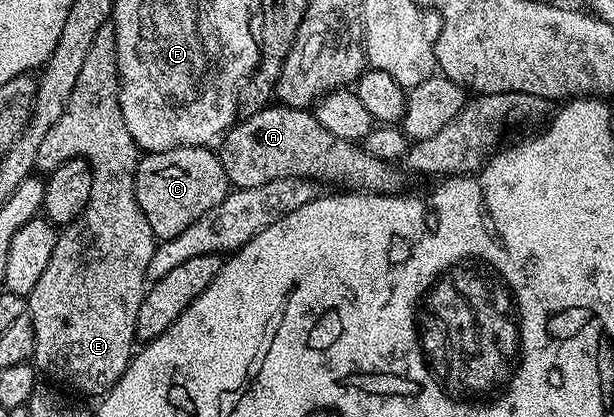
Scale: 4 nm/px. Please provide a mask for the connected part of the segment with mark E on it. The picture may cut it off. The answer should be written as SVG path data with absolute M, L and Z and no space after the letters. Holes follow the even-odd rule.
M110 22L96 30L96 38L92 38L92 47L85 57L65 110L56 120L56 124L46 132L38 149L35 169L49 174L56 167L76 157L87 160L92 166L91 197L88 198L85 210L61 229L56 250L52 250L52 259L30 291L28 299L31 309L46 308L50 304L50 316L55 320L47 322L46 328L50 332L45 332L42 329L42 316L35 314L32 318L35 329L32 363L45 379L46 376L50 379L47 381L58 386L72 383L77 376L103 376L106 380L78 380L74 384L76 391L94 396L93 398L101 398L112 390L114 381L124 374L136 351L136 318L140 314L140 302L146 297L148 273L156 247L148 218L144 218L144 210L140 210L140 202L136 201L135 172L138 169L140 149L128 132L120 110L116 30ZM42 292L50 292L50 300L42 296ZM65 320L66 328L58 328L58 324Z

